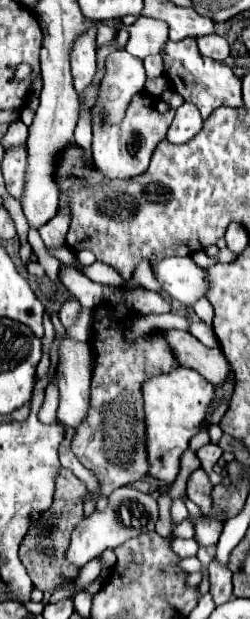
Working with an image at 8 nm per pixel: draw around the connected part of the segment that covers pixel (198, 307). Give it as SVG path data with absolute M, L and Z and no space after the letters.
M196 301L194 305L192 305L192 309L194 309L194 313L198 315L198 319L202 319L204 323L212 323L212 305L208 303L208 301Z

